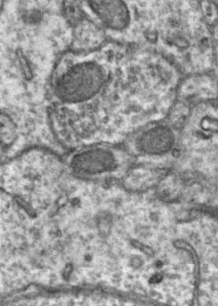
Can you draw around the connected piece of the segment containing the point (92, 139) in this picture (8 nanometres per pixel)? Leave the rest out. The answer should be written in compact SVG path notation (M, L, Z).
M107 40L101 47L90 52L76 53L68 50L58 60L48 85L52 130L70 151L98 143L122 145L130 134L167 118L178 99L177 90L183 77L165 56L112 40Z

